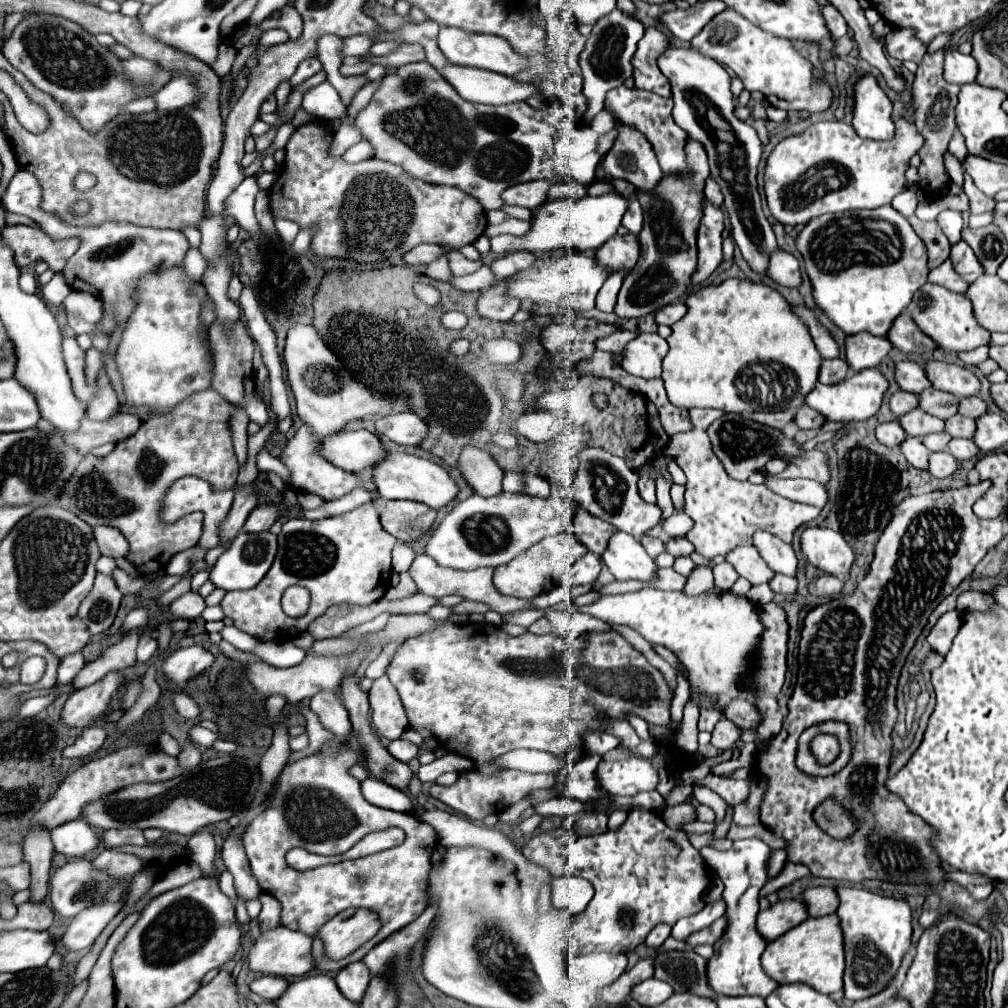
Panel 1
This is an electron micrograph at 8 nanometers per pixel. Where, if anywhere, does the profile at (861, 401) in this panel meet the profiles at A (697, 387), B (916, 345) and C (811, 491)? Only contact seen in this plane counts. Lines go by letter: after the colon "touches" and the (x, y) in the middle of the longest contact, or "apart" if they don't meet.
A: touches (809, 391)
B: apart
C: apart

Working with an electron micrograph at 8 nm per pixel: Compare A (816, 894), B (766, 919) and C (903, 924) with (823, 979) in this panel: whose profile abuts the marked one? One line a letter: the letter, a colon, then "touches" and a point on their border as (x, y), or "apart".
A: touches (823, 915)
B: touches (789, 929)
C: touches (844, 949)

